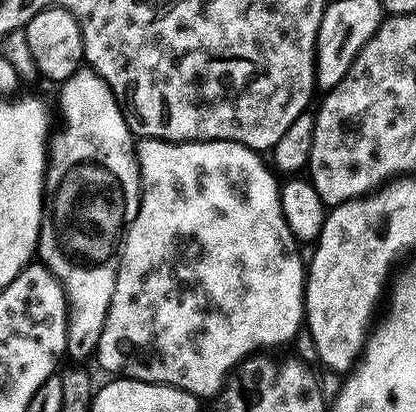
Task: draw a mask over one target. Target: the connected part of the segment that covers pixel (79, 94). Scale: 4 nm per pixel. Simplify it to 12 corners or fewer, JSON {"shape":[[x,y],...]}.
{"shape":[[100,74],[61,88],[65,125],[47,152],[45,195],[73,162],[101,158],[123,182],[126,230],[141,206],[135,137]]}

